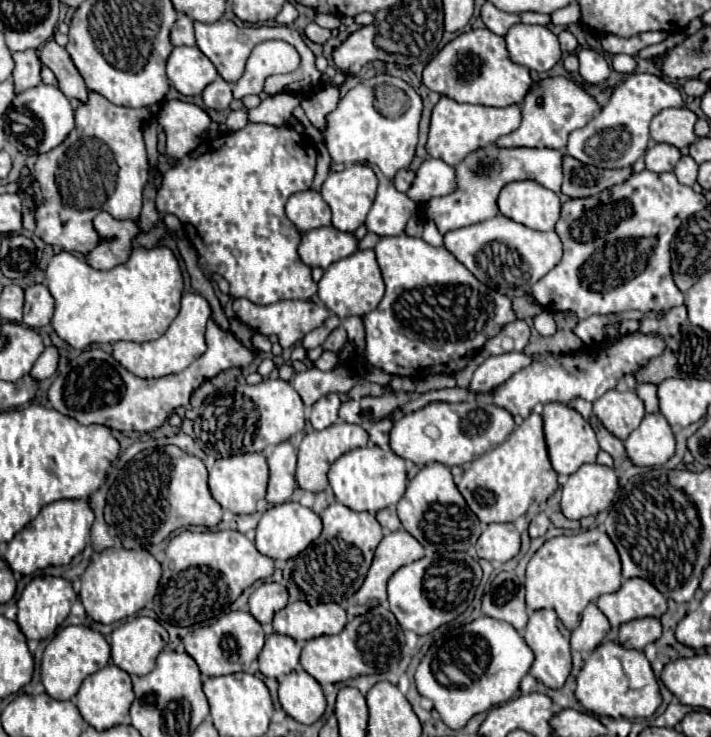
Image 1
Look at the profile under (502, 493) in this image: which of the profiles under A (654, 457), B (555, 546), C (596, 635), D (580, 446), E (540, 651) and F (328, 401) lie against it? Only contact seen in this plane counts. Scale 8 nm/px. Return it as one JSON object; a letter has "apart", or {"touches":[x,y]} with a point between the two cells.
{"A":"apart","B":"apart","C":"apart","D":{"touches":[547,446]},"E":"apart","F":"apart"}

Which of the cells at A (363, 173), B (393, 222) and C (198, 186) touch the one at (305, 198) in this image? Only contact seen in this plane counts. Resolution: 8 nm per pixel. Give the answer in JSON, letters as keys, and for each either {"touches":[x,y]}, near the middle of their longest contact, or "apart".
{"A":{"touches":[327,204]},"B":"apart","C":{"touches":[285,211]}}

